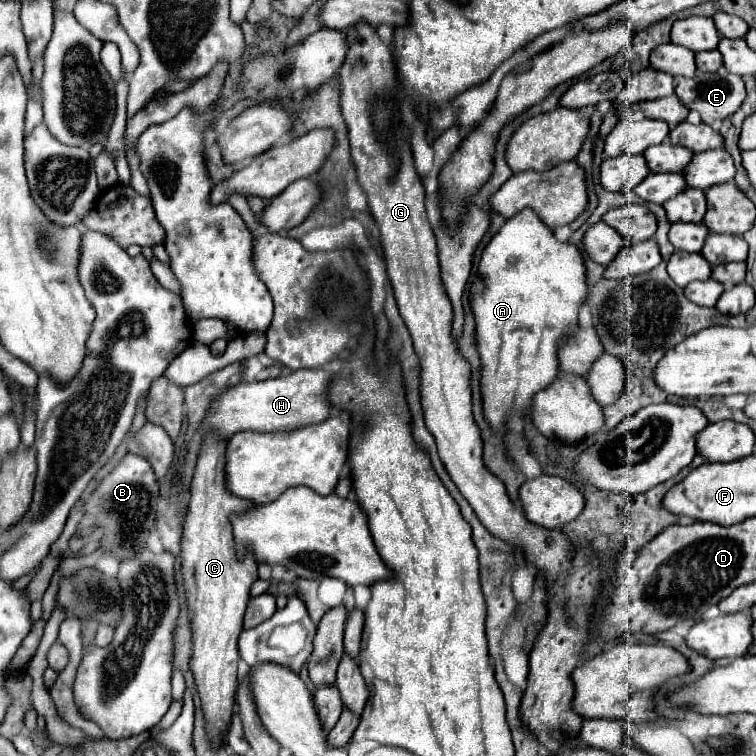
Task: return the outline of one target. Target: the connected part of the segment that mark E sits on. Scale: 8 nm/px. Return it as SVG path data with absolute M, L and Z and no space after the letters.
M724 68L710 74L710 72L698 72L694 78L682 78L676 76L676 96L682 100L684 106L688 106L690 110L698 110L702 120L712 126L714 130L720 128L722 120L728 118L730 114L734 114L738 110L738 106L742 106L744 98L746 98L746 88L740 76L736 74L728 74Z

